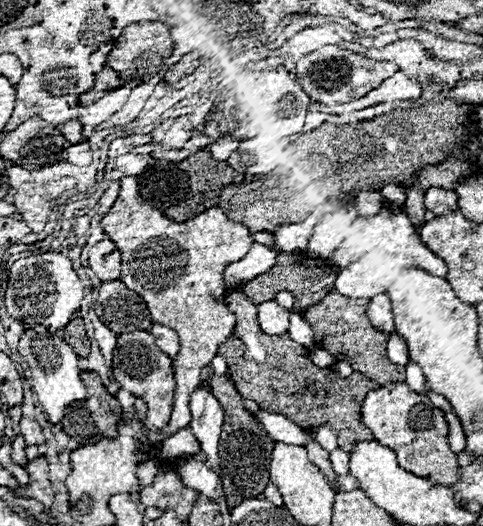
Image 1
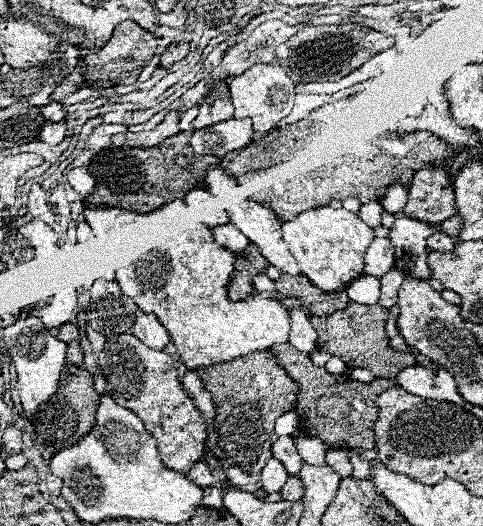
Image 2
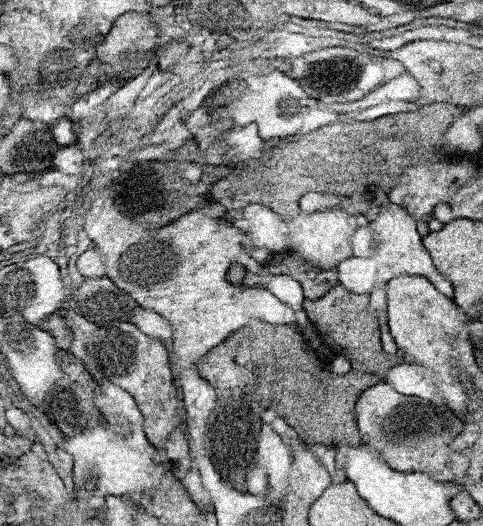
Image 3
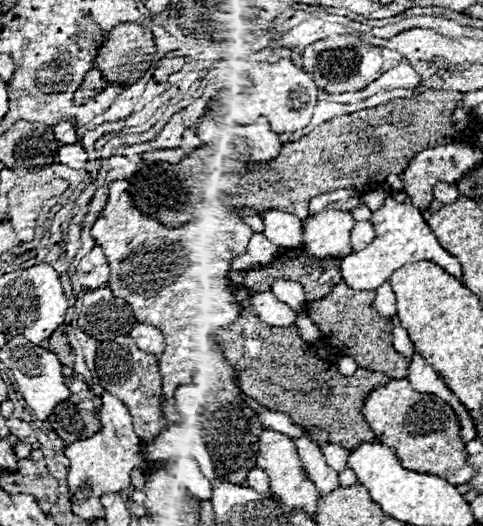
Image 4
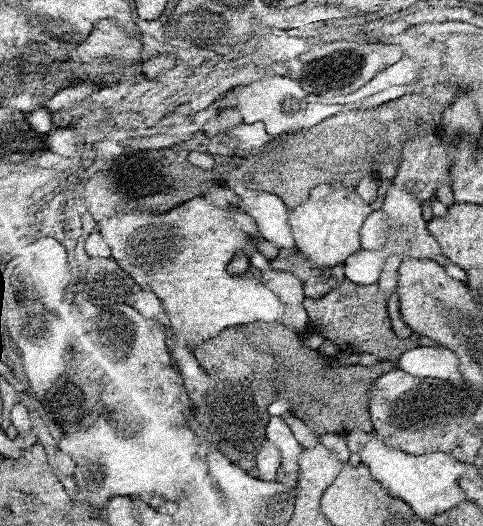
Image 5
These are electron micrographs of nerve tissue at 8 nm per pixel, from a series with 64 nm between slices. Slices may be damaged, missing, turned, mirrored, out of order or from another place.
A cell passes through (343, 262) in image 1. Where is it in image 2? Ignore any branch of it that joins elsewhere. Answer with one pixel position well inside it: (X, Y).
(379, 260)

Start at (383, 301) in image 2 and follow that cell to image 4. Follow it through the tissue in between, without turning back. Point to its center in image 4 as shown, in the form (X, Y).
(385, 302)

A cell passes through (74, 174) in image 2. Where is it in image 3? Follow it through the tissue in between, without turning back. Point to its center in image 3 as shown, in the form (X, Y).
(175, 268)

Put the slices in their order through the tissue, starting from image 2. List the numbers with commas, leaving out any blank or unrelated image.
2, 5, 3, 4, 1

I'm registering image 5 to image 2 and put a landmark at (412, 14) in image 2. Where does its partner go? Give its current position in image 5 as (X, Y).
(416, 27)

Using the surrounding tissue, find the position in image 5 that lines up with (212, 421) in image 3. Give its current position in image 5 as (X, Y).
(216, 408)

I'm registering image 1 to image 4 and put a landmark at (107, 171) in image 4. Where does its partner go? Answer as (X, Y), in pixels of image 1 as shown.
(109, 168)

